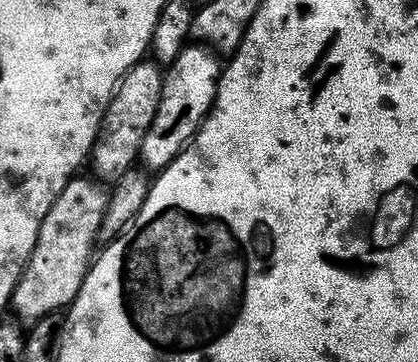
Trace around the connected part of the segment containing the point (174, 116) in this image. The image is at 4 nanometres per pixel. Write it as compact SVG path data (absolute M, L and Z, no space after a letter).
M183 46L179 54L169 60L162 76L162 92L158 94L156 117L152 117L152 125L142 142L140 159L147 168L167 167L181 153L189 144L186 142L189 139L191 142L197 136L198 128L210 114L214 98L218 95L220 62L218 63L217 57L209 51L209 46L188 46Z

